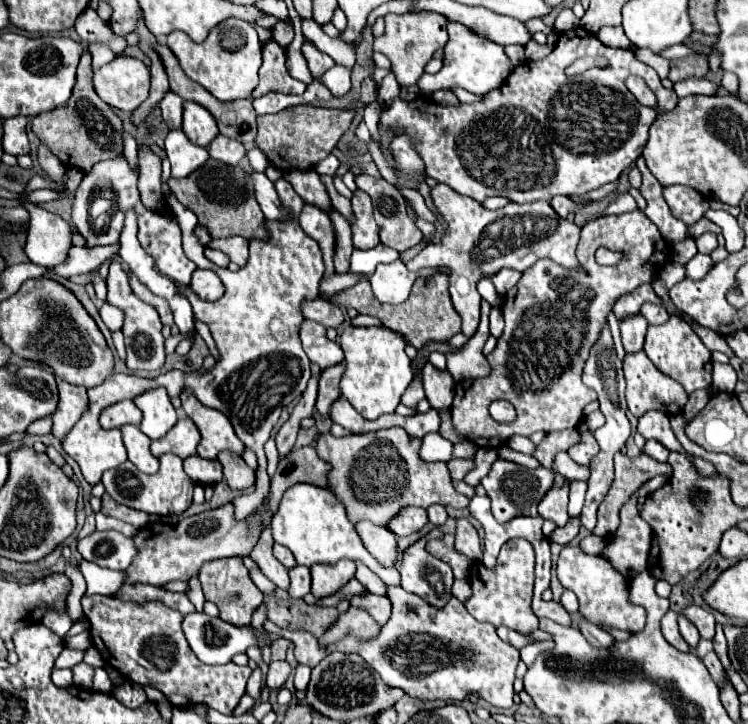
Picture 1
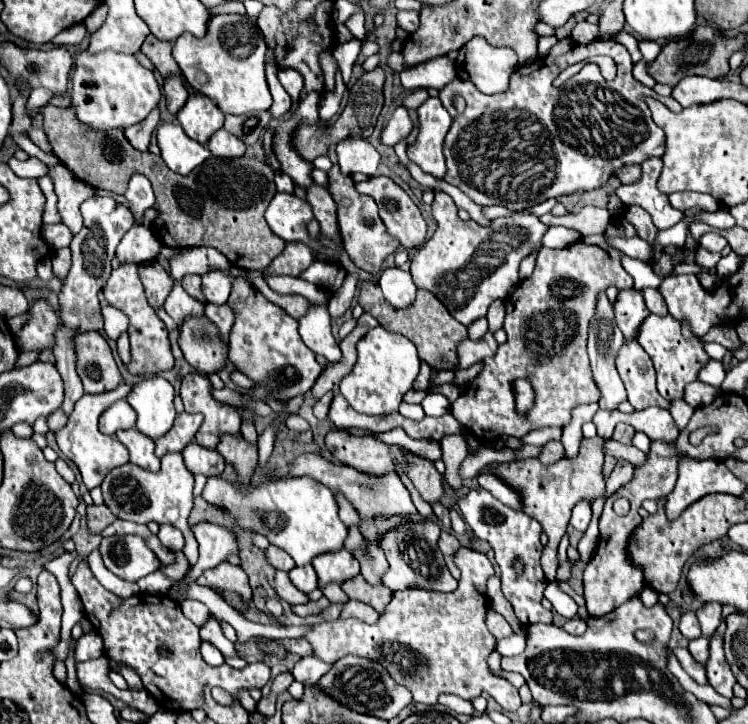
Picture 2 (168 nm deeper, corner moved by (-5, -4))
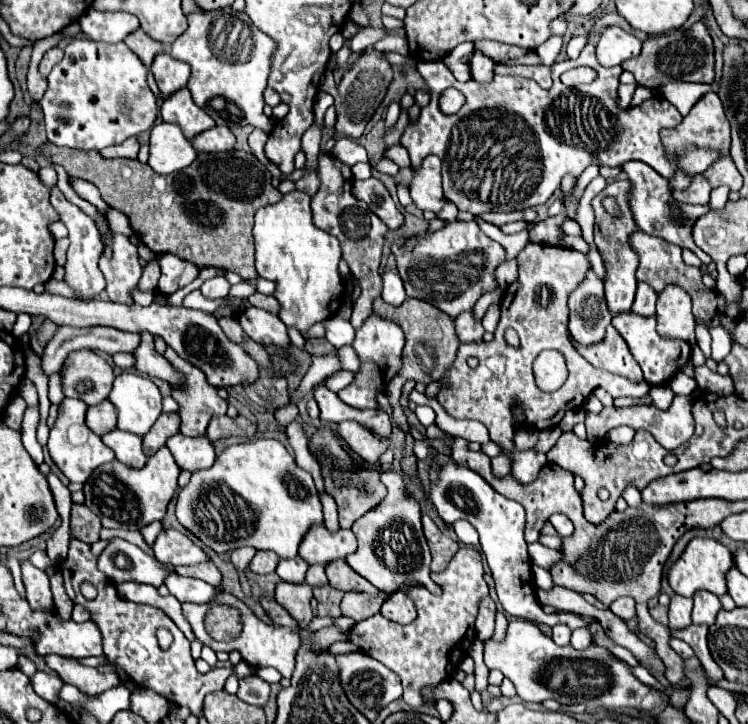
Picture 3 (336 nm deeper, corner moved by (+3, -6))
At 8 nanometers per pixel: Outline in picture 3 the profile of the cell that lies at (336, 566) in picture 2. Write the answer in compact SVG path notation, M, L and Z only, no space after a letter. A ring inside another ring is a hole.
M310 526L306 536L300 542L298 554L308 564L328 564L338 558L346 558L356 550L356 536L352 530L330 532L326 526Z

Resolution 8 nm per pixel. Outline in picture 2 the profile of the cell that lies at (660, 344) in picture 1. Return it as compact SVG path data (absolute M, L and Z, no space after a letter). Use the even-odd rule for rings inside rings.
M650 314L648 320L644 320L644 326L640 326L638 332L638 344L648 352L648 356L654 362L656 376L658 376L658 392L668 398L684 398L686 384L698 380L698 372L708 364L708 354L704 350L704 344L700 340L686 340L680 332L680 322L674 316L654 316Z

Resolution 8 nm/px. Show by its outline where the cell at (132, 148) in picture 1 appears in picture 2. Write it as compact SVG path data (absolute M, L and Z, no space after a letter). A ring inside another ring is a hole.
M134 172L134 174L132 174L124 198L126 198L126 200L130 202L130 206L132 206L132 214L134 214L136 224L142 224L142 214L144 214L144 210L150 208L150 206L156 202L150 180L148 180L146 176L142 176L140 172Z

